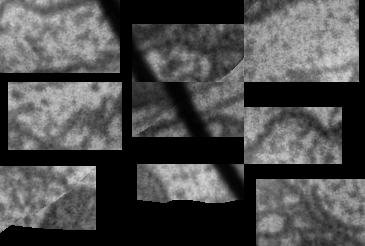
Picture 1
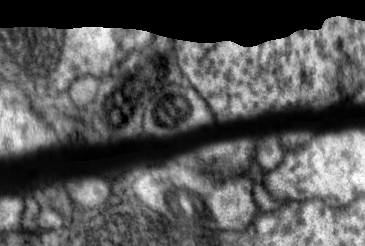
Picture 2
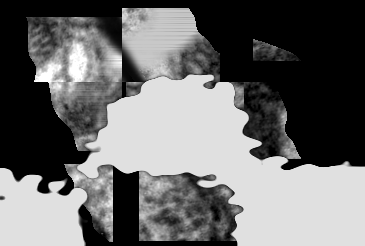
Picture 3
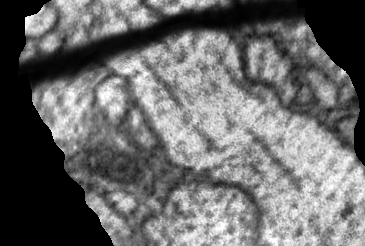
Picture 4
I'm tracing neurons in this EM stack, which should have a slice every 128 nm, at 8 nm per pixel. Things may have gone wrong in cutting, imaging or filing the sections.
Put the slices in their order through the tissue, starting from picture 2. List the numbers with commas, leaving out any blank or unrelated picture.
2, 3, 1, 4

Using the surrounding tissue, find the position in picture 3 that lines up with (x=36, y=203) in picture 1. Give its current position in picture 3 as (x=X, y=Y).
(x=169, y=225)

